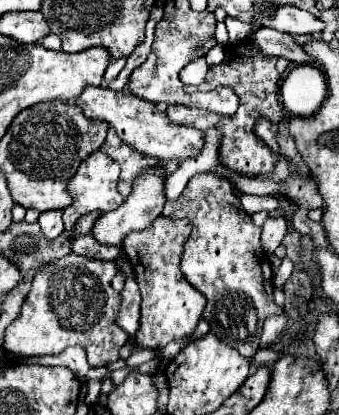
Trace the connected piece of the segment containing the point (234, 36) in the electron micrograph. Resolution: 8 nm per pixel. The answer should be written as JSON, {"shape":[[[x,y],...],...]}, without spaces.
{"shape":[[[228,16],[225,18],[224,22],[229,36],[228,44],[234,44],[234,46],[239,44],[239,42],[243,42],[245,38],[247,38],[250,30],[260,28],[258,22],[246,24]]]}

